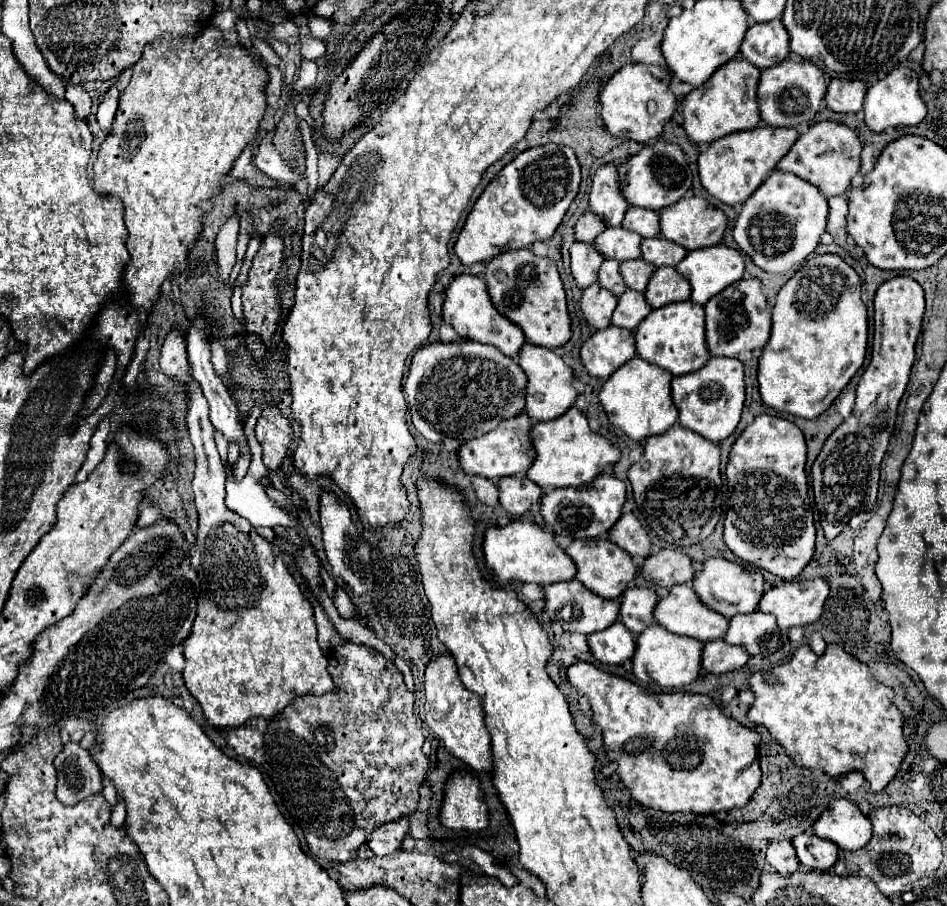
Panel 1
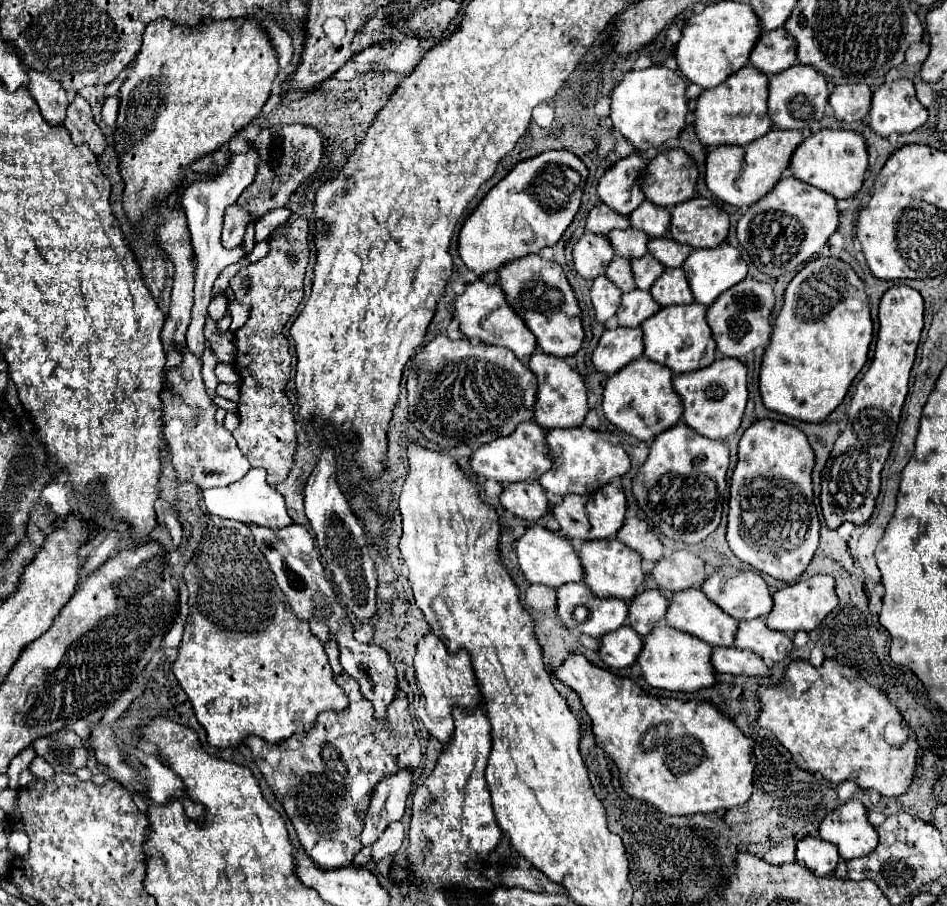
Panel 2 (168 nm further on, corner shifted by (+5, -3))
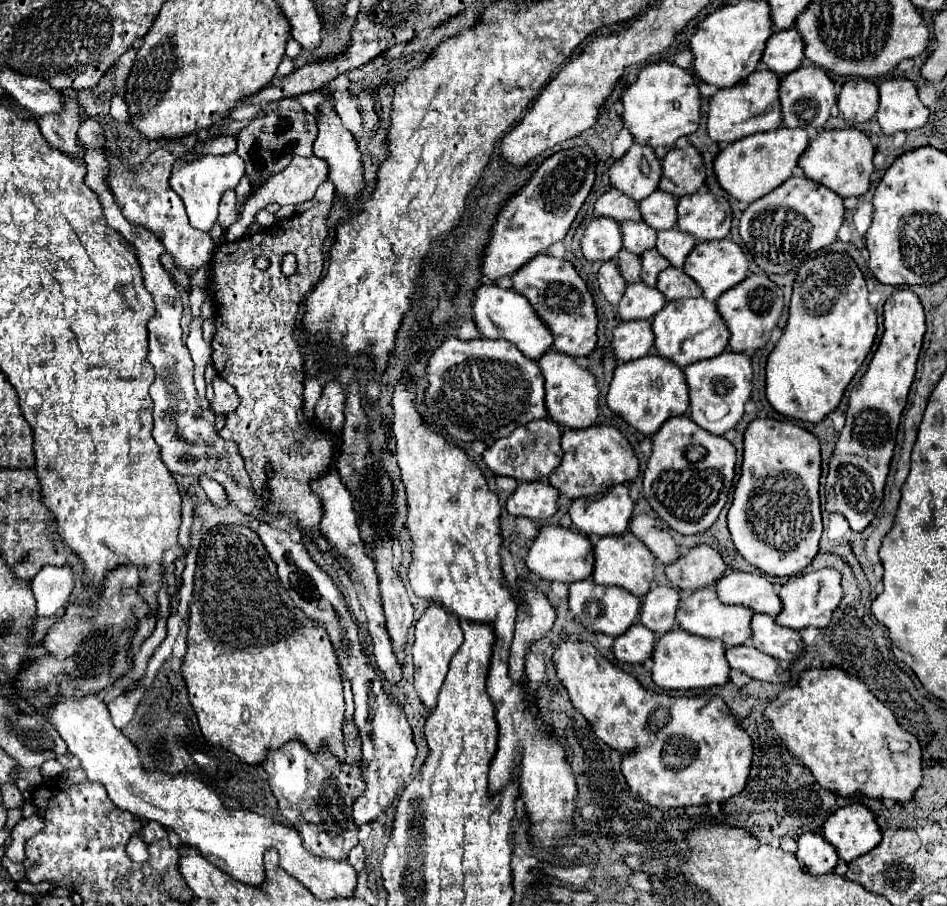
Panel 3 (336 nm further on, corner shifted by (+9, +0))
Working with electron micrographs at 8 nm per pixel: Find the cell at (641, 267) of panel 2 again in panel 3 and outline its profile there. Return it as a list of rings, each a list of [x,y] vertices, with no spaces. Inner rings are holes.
[[[648,250],[648,252],[644,252],[640,258],[642,258],[642,276],[640,276],[642,282],[644,282],[646,286],[656,286],[658,274],[660,274],[664,268],[670,266],[668,260],[662,258],[656,250]]]

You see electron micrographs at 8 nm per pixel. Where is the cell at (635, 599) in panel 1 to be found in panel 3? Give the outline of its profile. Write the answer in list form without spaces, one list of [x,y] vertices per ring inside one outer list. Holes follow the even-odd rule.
[[[652,586],[642,600],[638,620],[642,626],[652,630],[656,636],[666,634],[674,628],[674,612],[678,606],[678,590],[668,586]]]

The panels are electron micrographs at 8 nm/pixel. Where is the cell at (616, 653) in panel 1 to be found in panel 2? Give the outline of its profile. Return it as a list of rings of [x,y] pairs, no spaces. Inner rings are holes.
[[[620,627],[618,631],[606,633],[602,637],[600,657],[608,667],[622,669],[630,667],[642,651],[642,637],[632,631],[632,627]]]

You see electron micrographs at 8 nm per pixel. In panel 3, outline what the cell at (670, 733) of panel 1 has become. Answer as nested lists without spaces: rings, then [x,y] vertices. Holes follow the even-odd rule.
[[[564,642],[554,652],[554,666],[560,682],[566,686],[572,706],[590,722],[596,736],[610,748],[622,752],[622,774],[634,794],[654,808],[686,808],[710,802],[726,802],[746,786],[752,762],[752,740],[728,712],[718,696],[674,698],[648,692],[636,678],[602,658],[588,642]]]

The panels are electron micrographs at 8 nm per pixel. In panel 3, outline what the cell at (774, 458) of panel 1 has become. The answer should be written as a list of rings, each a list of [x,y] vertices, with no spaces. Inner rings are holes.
[[[756,418],[744,432],[744,460],[728,510],[728,528],[746,562],[768,576],[794,576],[818,552],[820,518],[818,438],[786,420]]]

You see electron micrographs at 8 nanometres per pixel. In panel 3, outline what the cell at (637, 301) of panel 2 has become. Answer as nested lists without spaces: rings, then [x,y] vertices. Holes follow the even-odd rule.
[[[642,282],[630,284],[620,300],[618,314],[624,322],[628,320],[652,320],[652,316],[666,304],[666,298]]]

